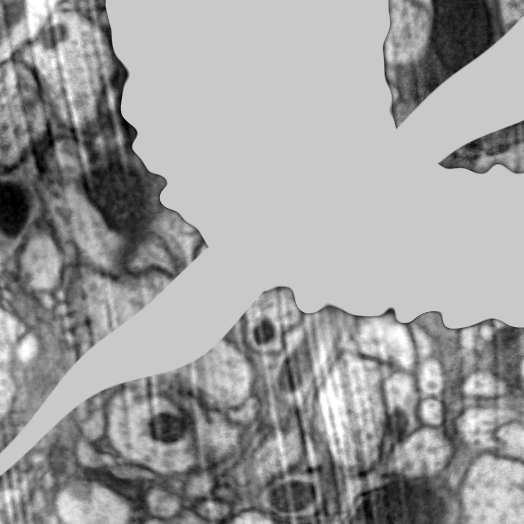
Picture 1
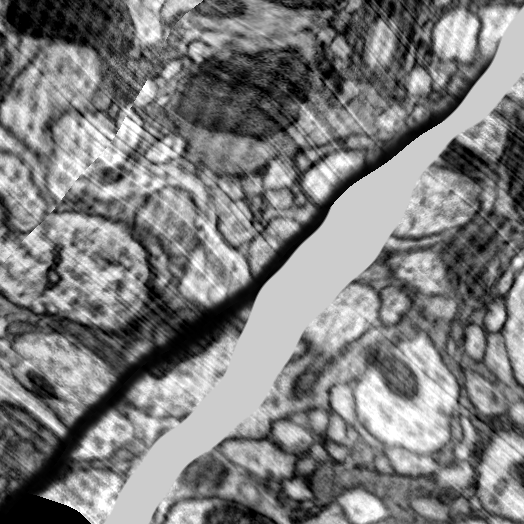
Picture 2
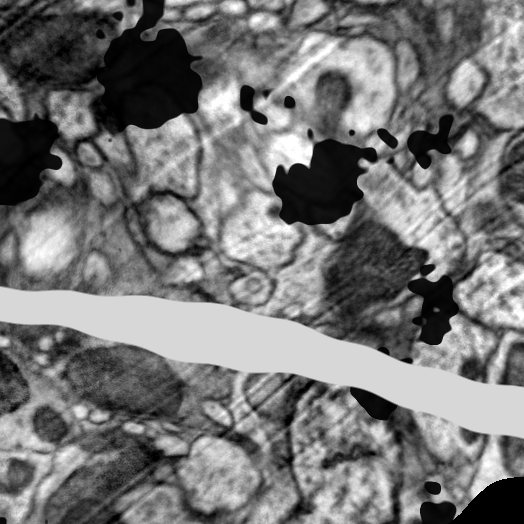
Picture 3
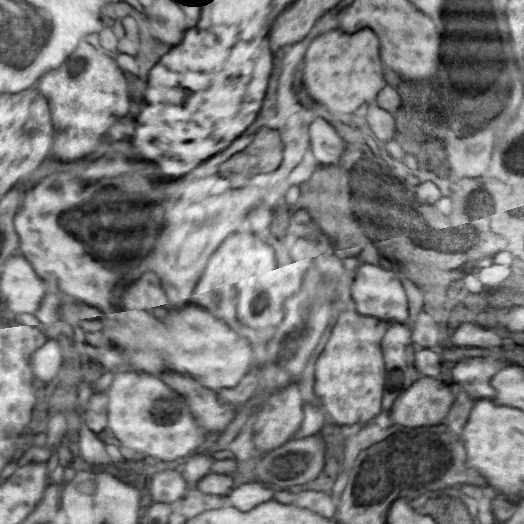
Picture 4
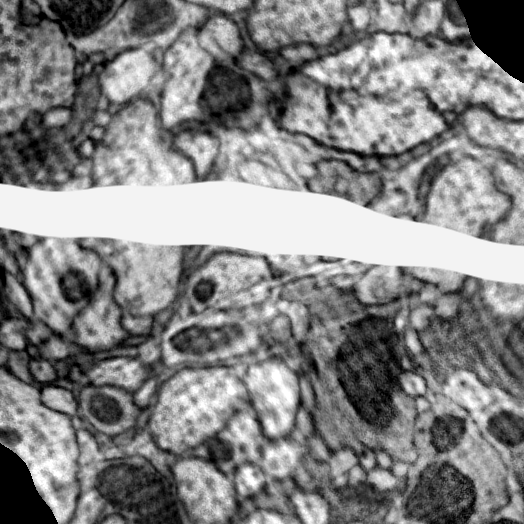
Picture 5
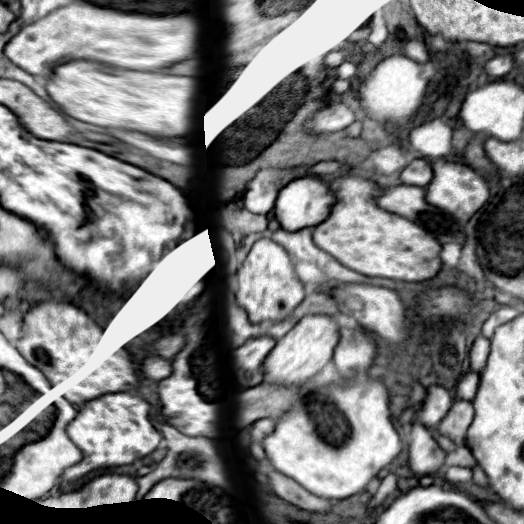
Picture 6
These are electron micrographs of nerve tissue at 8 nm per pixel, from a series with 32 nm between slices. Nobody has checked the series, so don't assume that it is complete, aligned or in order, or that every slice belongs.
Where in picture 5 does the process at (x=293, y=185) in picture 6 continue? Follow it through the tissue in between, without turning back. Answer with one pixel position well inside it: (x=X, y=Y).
(x=272, y=389)

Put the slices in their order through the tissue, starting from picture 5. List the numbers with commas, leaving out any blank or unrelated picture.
5, 1, 4, 2, 3, 6

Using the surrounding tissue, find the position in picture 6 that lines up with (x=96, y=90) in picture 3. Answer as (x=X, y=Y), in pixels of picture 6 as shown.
(x=462, y=229)

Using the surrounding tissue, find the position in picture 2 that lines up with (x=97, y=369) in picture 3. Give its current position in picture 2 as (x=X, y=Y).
(x=277, y=81)

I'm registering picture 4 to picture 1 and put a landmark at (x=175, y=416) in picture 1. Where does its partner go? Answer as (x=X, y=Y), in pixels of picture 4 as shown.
(x=169, y=401)

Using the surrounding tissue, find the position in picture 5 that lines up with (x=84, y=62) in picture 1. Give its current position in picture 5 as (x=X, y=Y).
(x=310, y=16)

